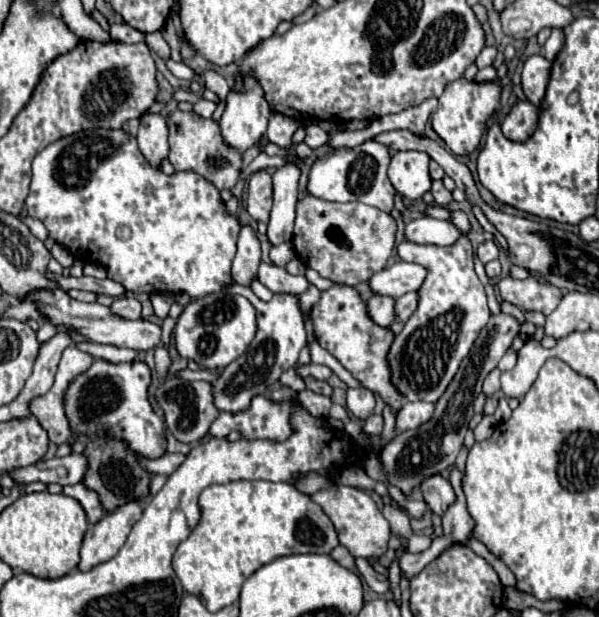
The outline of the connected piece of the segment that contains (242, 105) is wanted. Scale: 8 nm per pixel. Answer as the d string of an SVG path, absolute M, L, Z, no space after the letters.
M247 77L245 89L247 93L229 93L225 113L219 121L223 141L241 153L259 143L271 115L259 83Z

